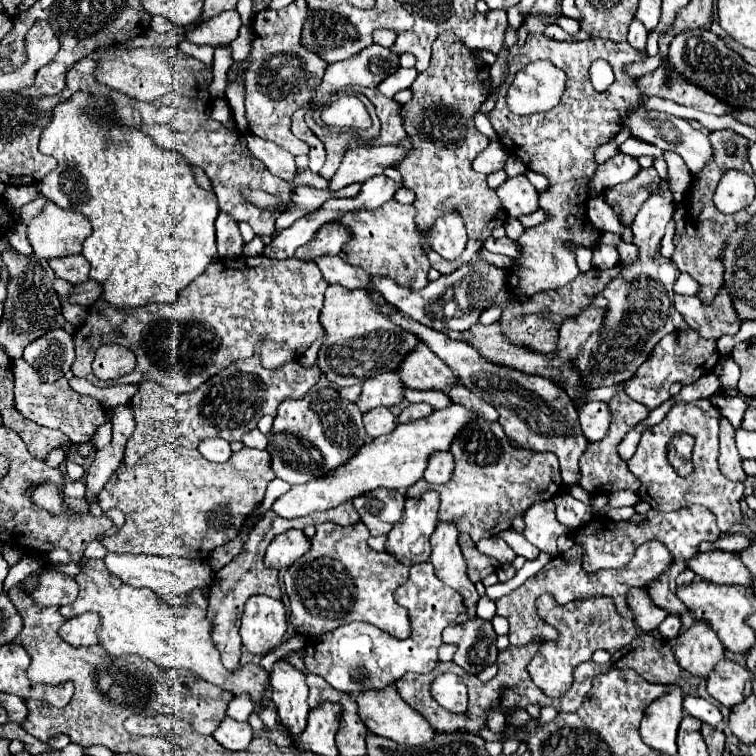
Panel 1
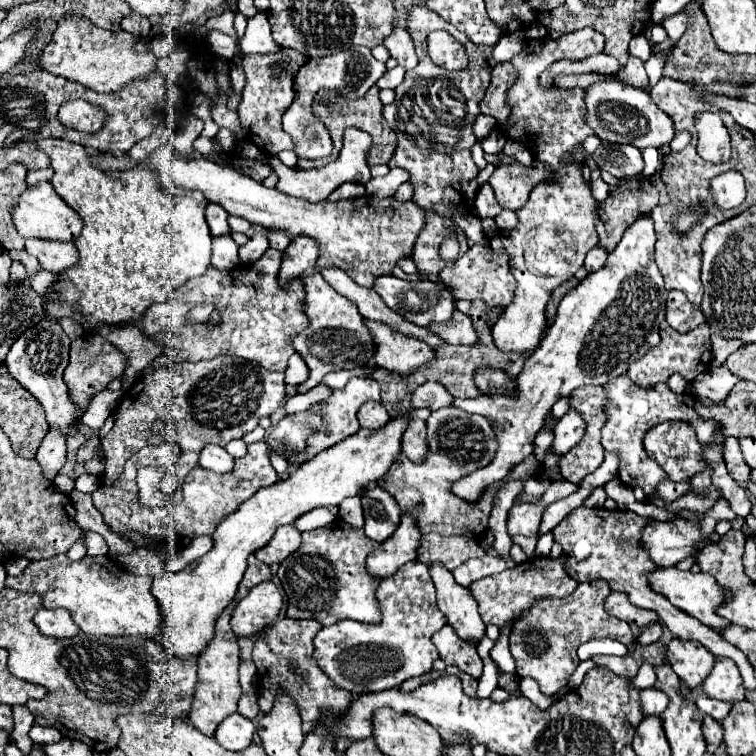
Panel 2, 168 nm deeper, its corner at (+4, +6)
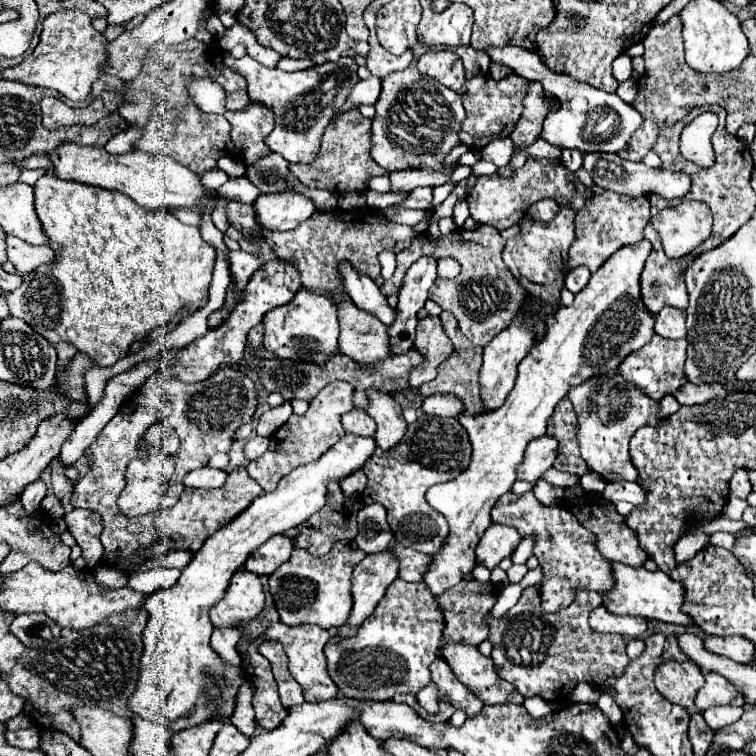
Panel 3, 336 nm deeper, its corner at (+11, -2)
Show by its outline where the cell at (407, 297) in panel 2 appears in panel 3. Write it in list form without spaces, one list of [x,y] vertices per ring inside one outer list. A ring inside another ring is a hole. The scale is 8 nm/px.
[[[344,266],[344,284],[348,286],[348,296],[360,310],[378,316],[380,322],[384,322],[386,326],[394,322],[398,310],[388,304],[388,298],[380,292],[374,280],[362,274],[354,274],[348,270],[348,266]]]

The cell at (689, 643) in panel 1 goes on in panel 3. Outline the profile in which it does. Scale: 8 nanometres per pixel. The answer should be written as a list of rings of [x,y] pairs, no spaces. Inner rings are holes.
[[[668,660],[656,668],[656,688],[658,692],[674,704],[684,708],[694,706],[696,692],[704,686],[704,676],[700,668],[692,662],[676,662]]]

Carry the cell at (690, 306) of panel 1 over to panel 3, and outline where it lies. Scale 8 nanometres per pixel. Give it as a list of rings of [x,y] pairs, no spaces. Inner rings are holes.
[[[664,306],[658,314],[656,314],[656,334],[662,338],[672,338],[672,340],[680,340],[686,338],[686,312],[672,308],[672,306]]]

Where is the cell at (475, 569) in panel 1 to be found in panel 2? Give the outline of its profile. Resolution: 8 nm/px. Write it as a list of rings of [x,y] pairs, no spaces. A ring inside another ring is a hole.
[[[427,534],[421,538],[419,550],[417,550],[417,560],[427,564],[443,562],[447,570],[455,570],[459,564],[463,564],[469,558],[479,558],[483,556],[483,550],[479,548],[477,540],[467,538],[467,536],[451,536],[443,538],[439,534]]]

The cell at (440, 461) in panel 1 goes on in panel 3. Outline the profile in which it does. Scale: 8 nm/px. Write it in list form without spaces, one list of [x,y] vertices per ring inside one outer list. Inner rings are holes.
[[[368,390],[368,396],[370,396],[370,406],[366,412],[378,424],[378,430],[374,434],[376,444],[382,450],[392,450],[400,444],[408,428],[408,422],[402,416],[402,406],[394,396],[380,394],[378,390]]]

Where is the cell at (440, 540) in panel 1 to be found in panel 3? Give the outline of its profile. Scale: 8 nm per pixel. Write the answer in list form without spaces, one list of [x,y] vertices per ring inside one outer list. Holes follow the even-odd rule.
[[[448,642],[440,650],[442,658],[452,666],[460,682],[478,694],[484,704],[522,704],[522,694],[516,694],[508,682],[504,682],[496,670],[490,656],[484,656],[478,646],[466,642]]]

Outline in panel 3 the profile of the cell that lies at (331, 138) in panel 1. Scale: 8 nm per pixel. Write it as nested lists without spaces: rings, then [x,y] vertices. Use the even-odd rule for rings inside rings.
[[[352,108],[340,114],[332,124],[328,124],[316,160],[312,164],[290,164],[290,172],[294,172],[300,178],[300,182],[308,188],[320,188],[334,194],[352,190],[364,192],[370,176],[386,174],[386,170],[380,168],[370,156],[370,148],[372,148],[372,120],[364,118],[358,108]]]

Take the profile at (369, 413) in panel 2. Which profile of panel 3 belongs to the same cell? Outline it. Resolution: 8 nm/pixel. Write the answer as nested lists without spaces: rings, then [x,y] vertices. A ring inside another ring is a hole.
[[[352,410],[342,416],[342,426],[346,432],[356,436],[374,436],[376,422],[364,410]]]

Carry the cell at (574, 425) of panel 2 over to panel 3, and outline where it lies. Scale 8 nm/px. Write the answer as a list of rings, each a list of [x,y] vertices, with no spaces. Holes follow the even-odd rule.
[[[540,436],[528,444],[528,454],[524,456],[524,462],[518,470],[520,480],[536,482],[556,460],[556,450],[558,450],[558,440],[554,436]]]

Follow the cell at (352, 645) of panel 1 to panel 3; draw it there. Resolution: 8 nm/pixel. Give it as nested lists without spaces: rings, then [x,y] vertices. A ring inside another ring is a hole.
[[[396,578],[388,586],[376,610],[362,622],[362,626],[352,638],[338,638],[338,634],[334,634],[326,642],[324,654],[328,660],[328,674],[338,686],[338,690],[342,692],[342,696],[346,698],[392,700],[396,692],[418,694],[430,682],[430,664],[438,656],[442,628],[444,628],[444,622],[428,586],[422,582],[404,582],[402,578]]]

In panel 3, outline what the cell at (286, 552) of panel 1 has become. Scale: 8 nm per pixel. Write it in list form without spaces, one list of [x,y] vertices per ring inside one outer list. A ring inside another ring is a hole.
[[[272,536],[264,546],[260,546],[260,550],[254,550],[250,554],[244,568],[258,576],[270,576],[280,564],[284,564],[290,558],[292,548],[294,544],[288,536]]]

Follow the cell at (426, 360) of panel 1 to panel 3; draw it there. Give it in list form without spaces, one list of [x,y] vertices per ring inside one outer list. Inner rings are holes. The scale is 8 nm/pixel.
[[[340,302],[340,352],[362,366],[374,366],[392,354],[388,328],[352,302]]]

